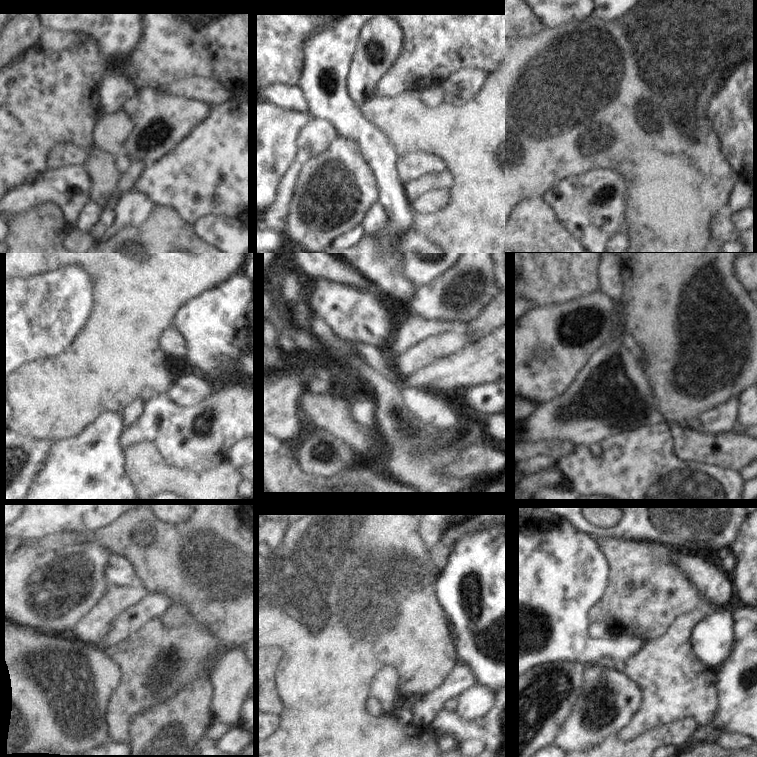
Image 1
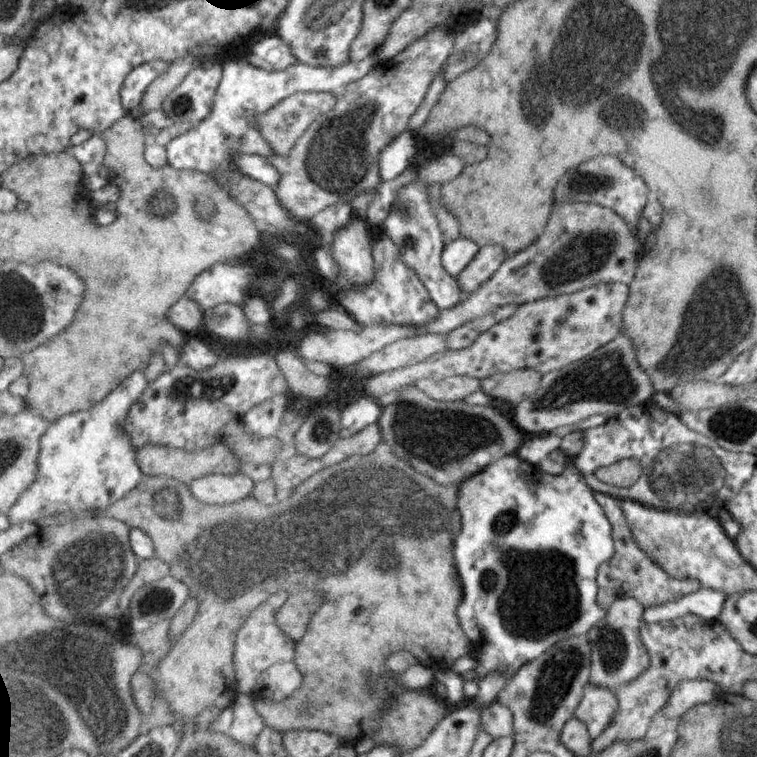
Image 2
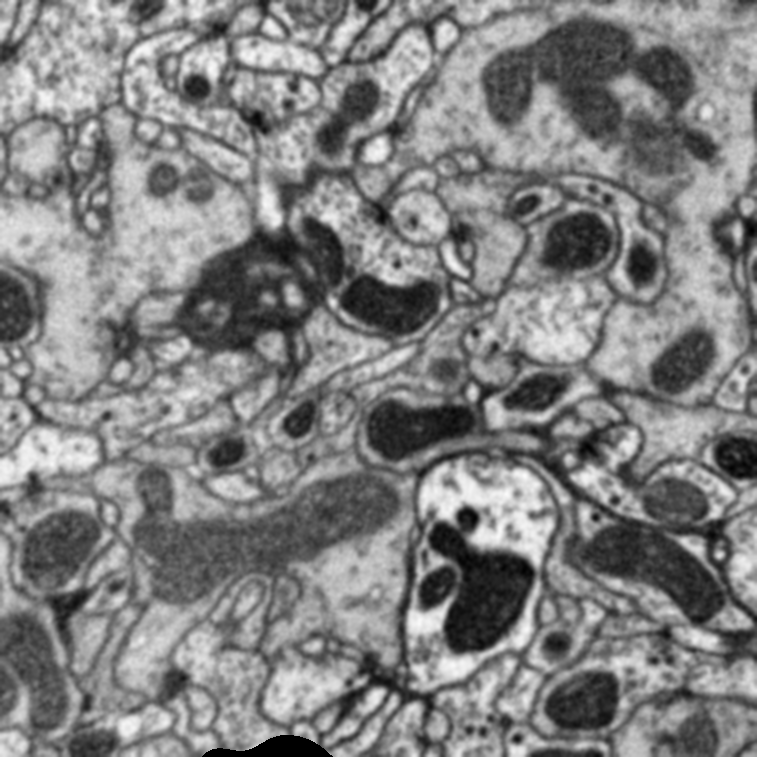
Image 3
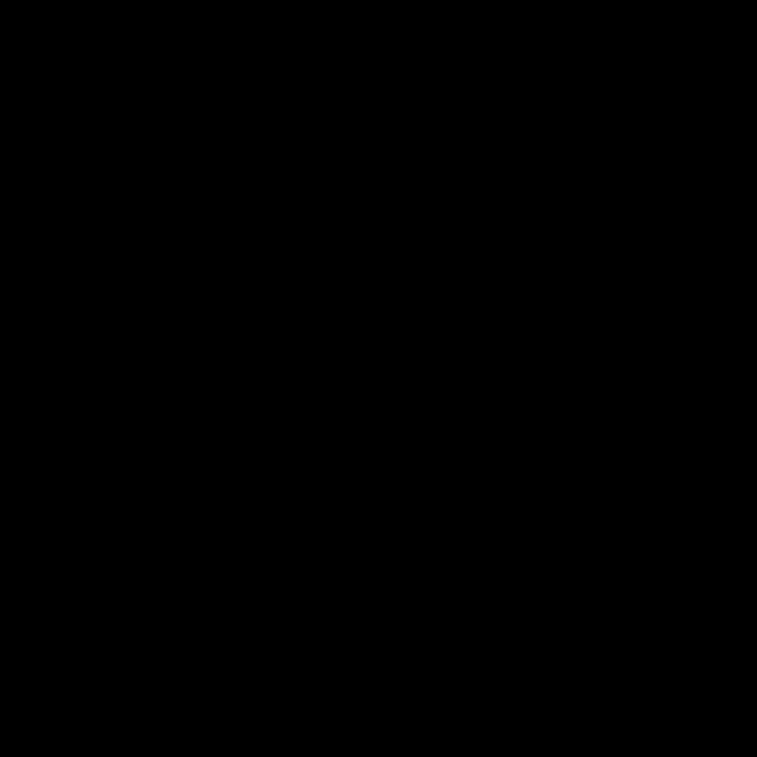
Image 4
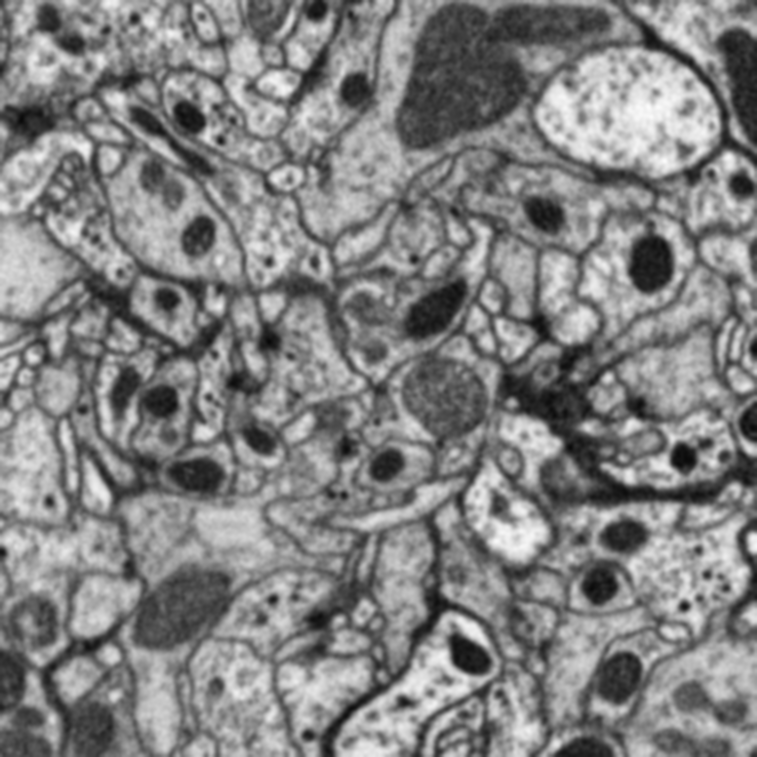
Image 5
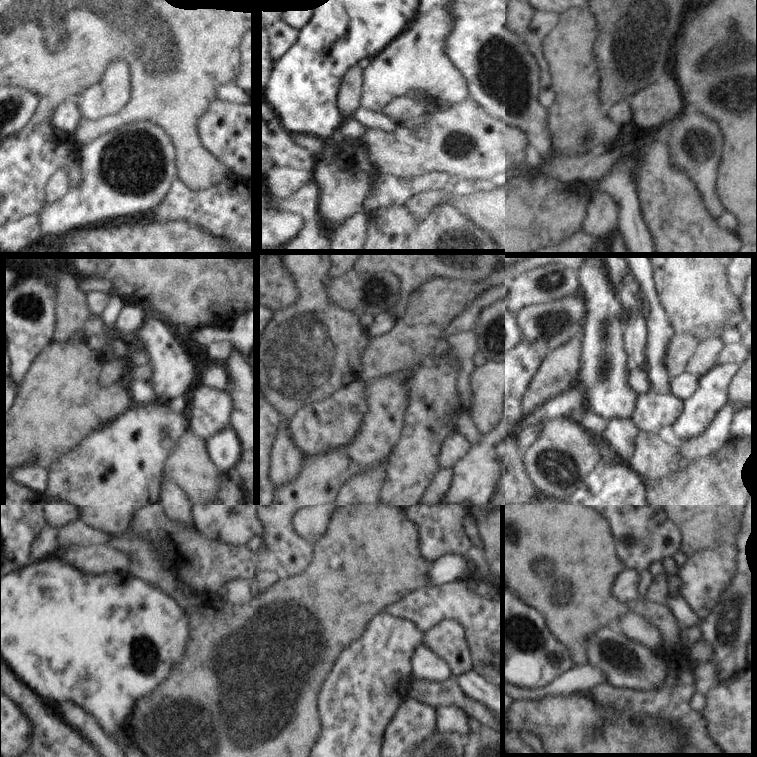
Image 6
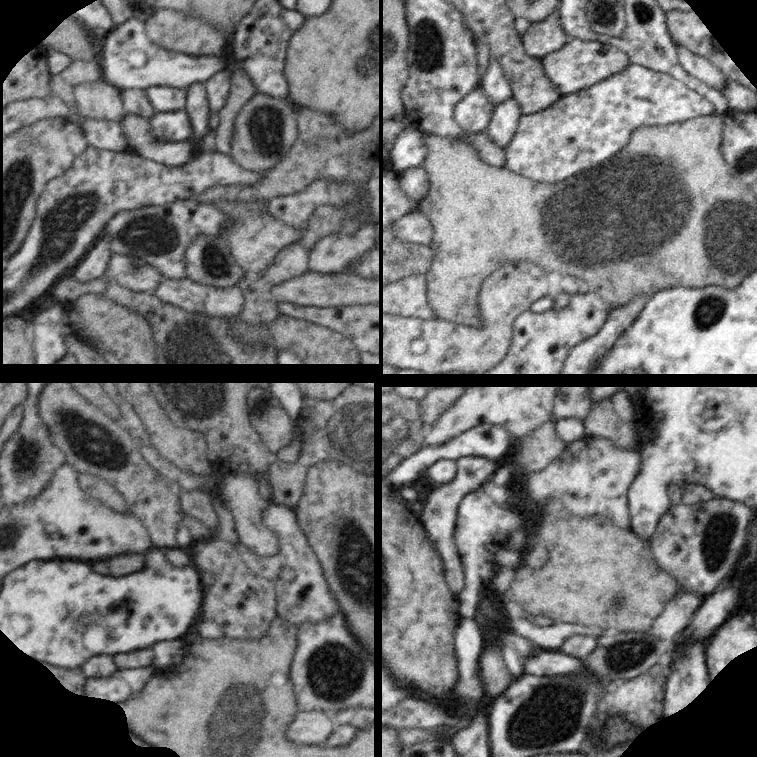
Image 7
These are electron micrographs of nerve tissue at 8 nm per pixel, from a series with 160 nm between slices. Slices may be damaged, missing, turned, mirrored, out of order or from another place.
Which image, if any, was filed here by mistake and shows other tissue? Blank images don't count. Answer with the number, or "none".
none

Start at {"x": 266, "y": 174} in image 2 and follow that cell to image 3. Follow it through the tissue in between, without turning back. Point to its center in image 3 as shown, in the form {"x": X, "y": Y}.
{"x": 144, "y": 89}

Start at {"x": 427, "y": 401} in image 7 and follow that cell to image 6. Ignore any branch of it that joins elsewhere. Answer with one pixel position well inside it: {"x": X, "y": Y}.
{"x": 284, "y": 461}

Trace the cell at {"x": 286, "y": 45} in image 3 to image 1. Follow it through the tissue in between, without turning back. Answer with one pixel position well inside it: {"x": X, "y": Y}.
{"x": 225, "y": 168}

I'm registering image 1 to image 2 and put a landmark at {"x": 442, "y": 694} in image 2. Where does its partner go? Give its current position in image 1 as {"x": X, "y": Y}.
{"x": 414, "y": 732}

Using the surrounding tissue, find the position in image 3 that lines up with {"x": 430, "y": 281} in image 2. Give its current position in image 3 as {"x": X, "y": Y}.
{"x": 425, "y": 269}

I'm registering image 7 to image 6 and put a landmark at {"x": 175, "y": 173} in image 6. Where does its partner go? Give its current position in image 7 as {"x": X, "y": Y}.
{"x": 315, "y": 639}

